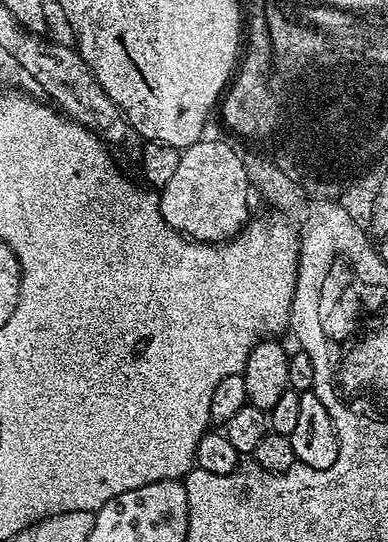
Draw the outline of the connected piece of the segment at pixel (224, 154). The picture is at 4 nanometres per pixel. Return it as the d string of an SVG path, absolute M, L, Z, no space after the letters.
M223 138L201 139L180 151L173 178L158 193L159 209L165 222L188 240L218 244L232 240L247 225L252 215L251 195L253 189L245 174L242 155L235 153Z

